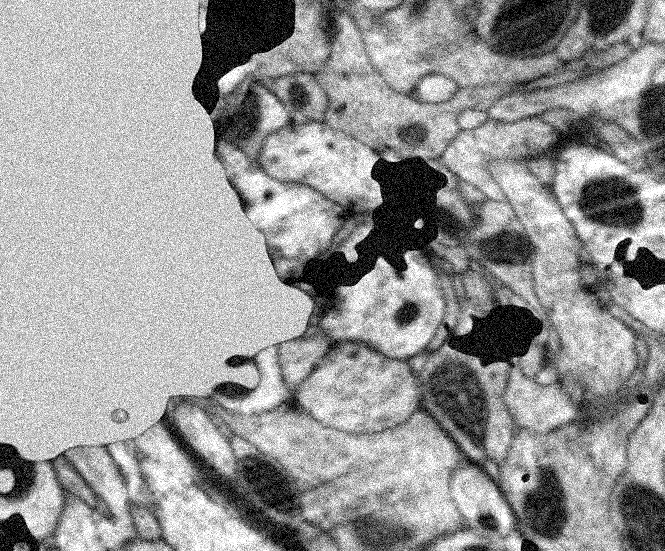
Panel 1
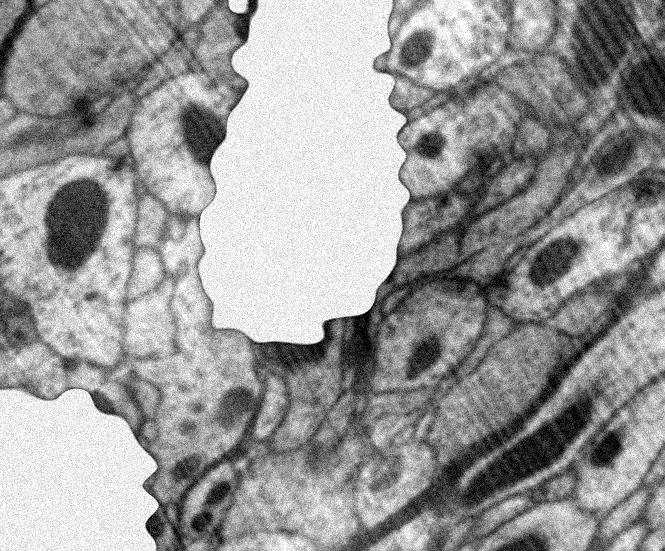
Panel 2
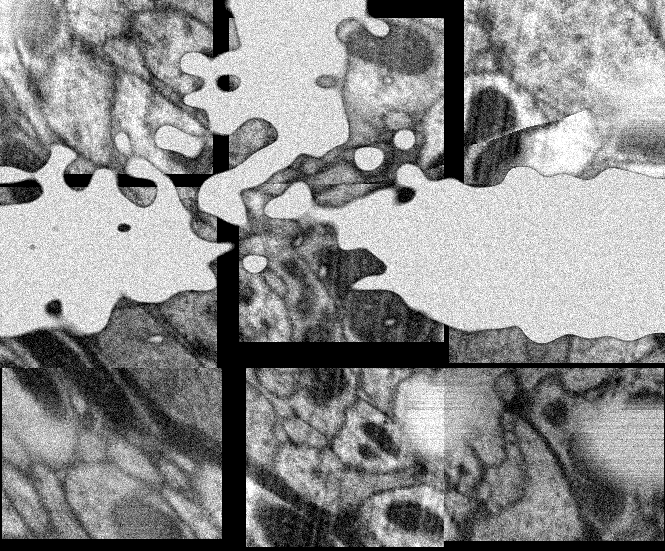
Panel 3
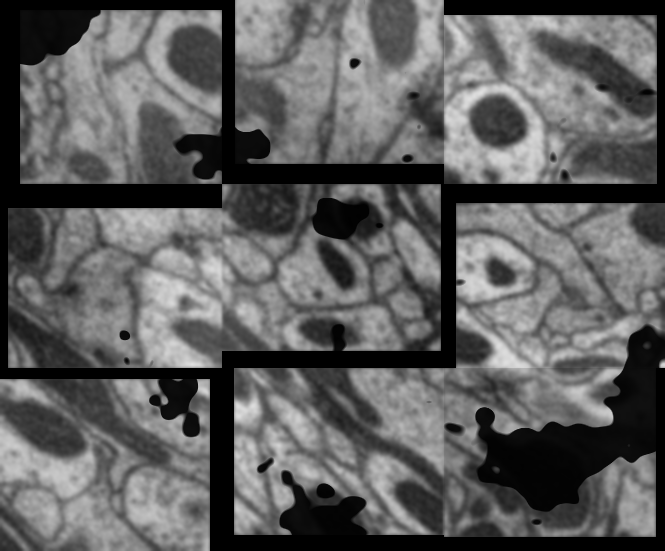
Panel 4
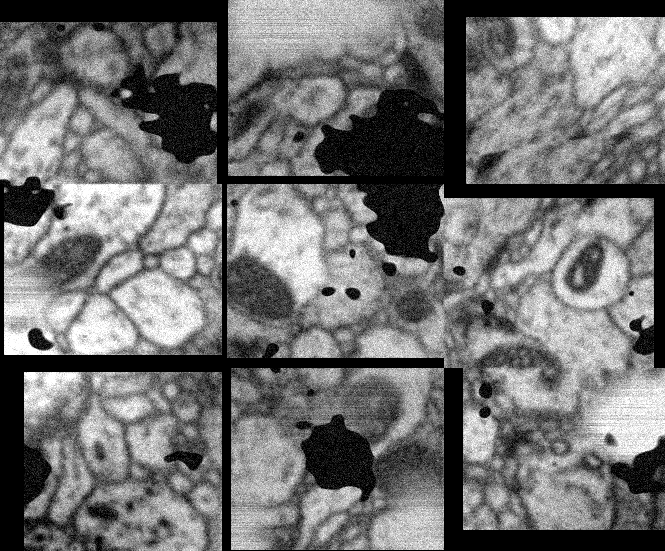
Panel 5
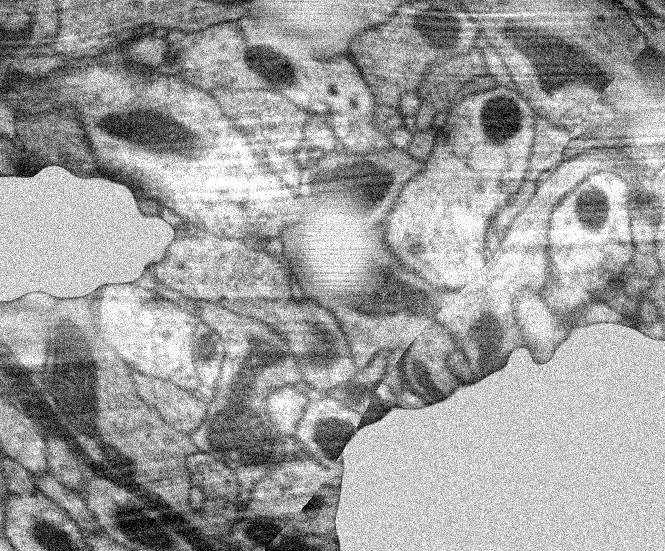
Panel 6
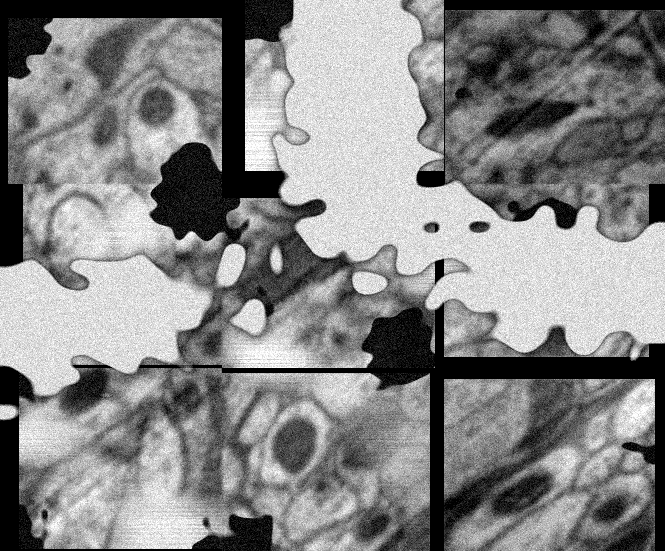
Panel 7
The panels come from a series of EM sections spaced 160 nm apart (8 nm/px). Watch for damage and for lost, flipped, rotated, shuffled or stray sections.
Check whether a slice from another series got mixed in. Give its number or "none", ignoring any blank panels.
5

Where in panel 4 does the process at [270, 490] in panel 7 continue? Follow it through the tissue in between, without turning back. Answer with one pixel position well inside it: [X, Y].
[408, 304]

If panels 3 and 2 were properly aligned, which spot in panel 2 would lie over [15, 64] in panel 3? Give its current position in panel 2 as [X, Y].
[634, 61]

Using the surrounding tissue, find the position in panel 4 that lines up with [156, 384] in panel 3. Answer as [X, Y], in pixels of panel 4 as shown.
[358, 393]

